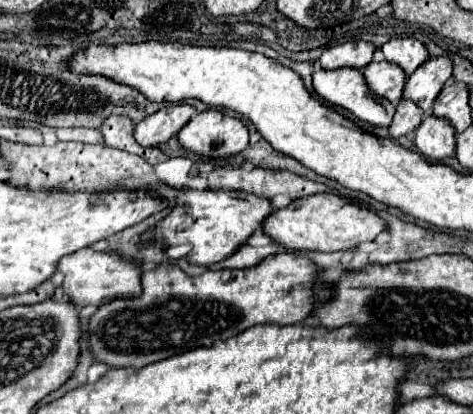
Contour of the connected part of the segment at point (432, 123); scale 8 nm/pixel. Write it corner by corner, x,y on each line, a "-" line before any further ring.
426,115
414,135
414,145
420,155
430,161
442,161
454,155
456,131
446,123
446,119
438,119
436,115

